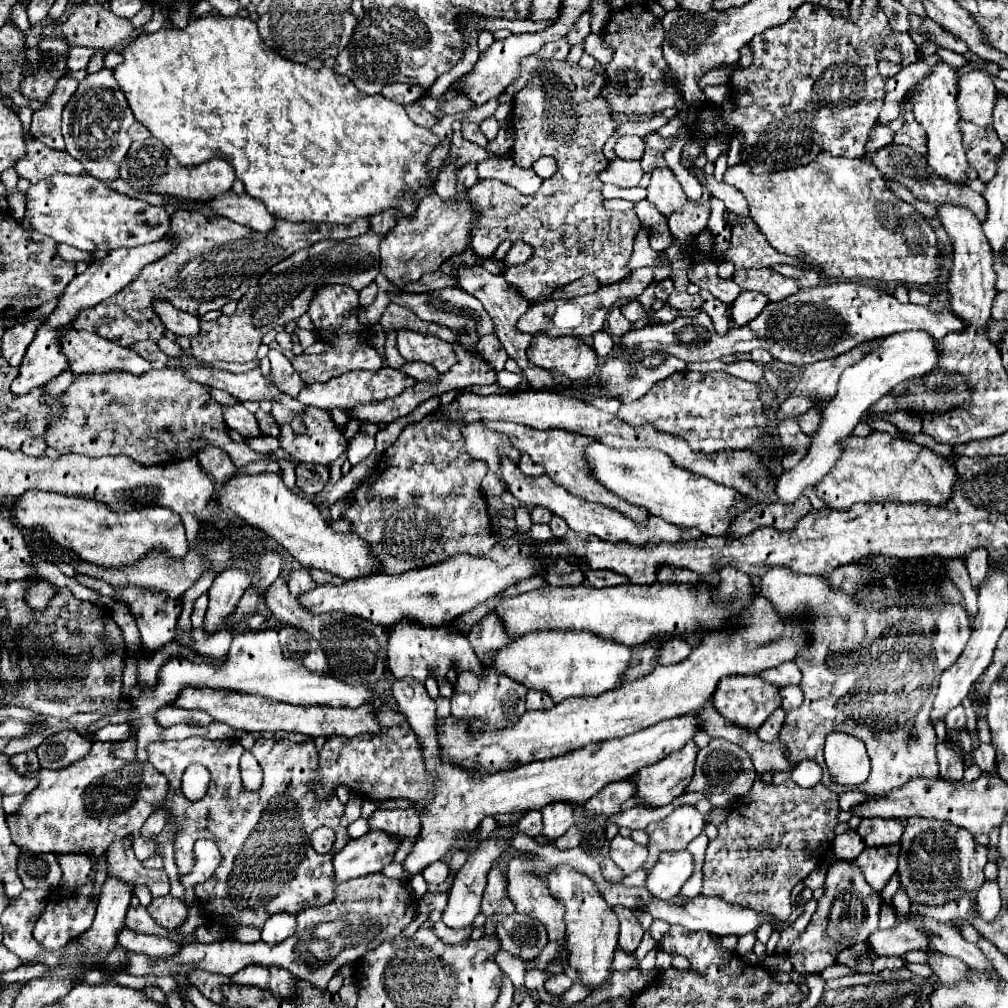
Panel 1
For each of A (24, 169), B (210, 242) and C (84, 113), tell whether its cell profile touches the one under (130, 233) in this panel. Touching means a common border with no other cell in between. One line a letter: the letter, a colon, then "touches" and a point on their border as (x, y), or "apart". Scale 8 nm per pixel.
A: touches (57, 173)
B: touches (169, 226)
C: touches (95, 177)

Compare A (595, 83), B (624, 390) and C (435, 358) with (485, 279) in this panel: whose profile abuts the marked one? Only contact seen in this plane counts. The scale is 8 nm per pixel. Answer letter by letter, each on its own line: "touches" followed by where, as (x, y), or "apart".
A: touches (525, 297)
B: apart
C: apart

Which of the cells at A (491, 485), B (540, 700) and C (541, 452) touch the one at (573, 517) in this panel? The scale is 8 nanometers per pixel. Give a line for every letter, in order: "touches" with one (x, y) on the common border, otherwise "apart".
A: touches (503, 481)
B: apart
C: touches (596, 502)

